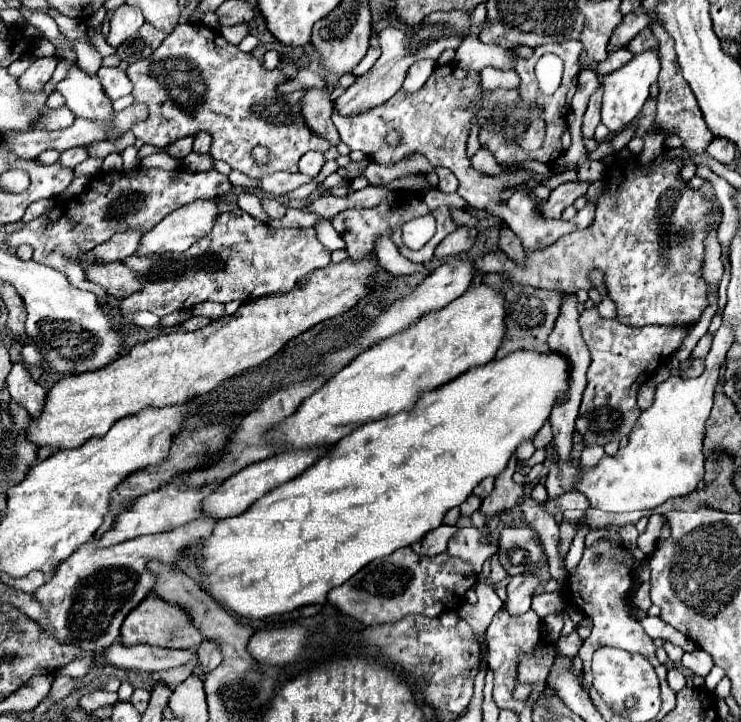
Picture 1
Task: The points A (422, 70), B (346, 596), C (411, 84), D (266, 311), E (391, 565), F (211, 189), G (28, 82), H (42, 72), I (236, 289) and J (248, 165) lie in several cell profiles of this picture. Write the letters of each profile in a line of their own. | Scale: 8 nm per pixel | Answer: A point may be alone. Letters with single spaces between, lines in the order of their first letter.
A C
B E
D
F
G H
I
J

